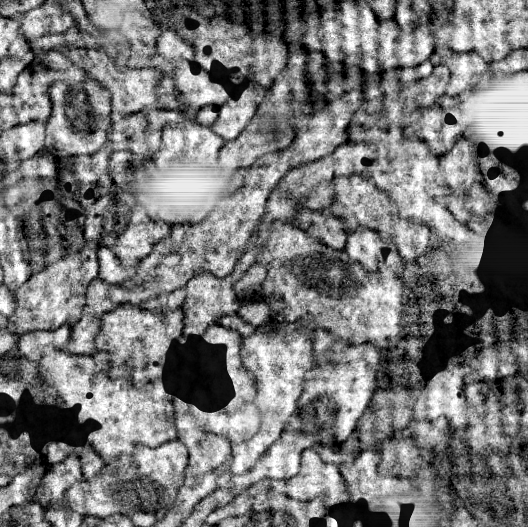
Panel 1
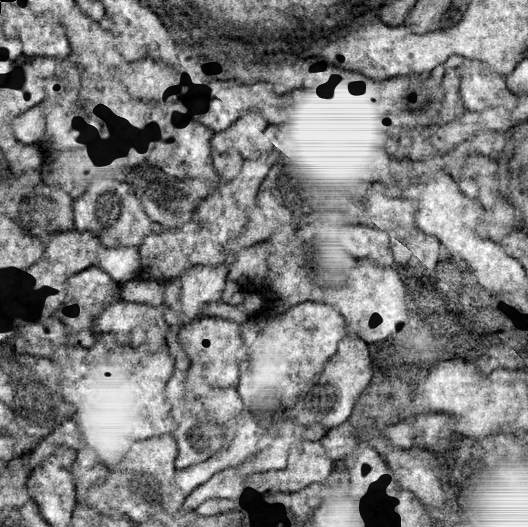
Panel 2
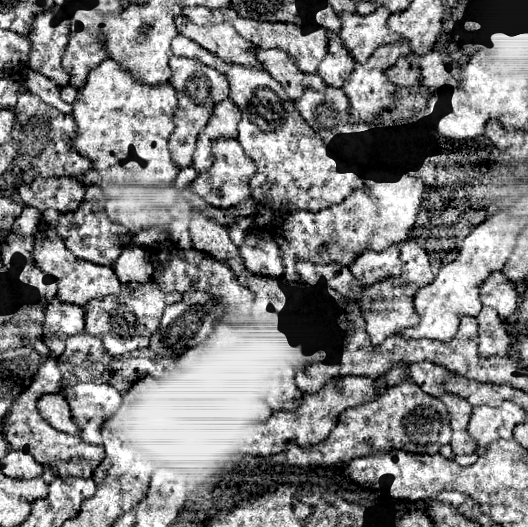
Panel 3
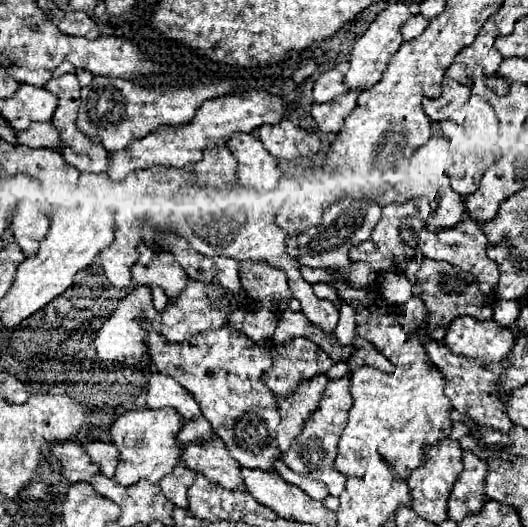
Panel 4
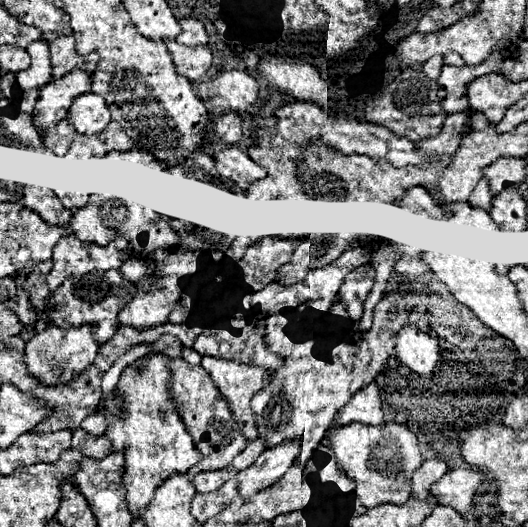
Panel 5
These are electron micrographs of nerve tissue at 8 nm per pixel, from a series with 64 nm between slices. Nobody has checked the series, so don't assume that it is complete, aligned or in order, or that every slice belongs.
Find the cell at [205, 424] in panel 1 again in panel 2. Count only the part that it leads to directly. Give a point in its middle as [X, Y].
[221, 404]

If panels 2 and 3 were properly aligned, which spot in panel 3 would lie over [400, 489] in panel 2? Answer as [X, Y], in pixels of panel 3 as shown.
[391, 18]

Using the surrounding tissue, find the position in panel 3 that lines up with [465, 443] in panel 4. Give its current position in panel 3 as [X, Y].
[61, 84]

